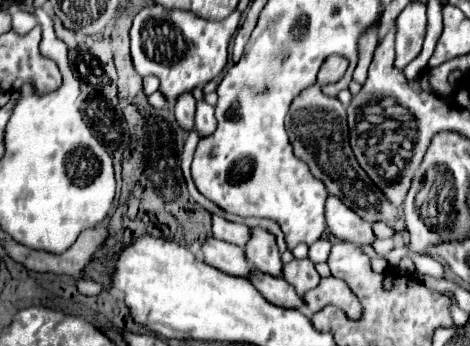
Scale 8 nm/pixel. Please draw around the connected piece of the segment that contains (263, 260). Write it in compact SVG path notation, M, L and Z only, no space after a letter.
M252 228L252 240L246 246L246 256L248 256L248 262L260 272L266 272L272 276L282 274L280 252L270 232L264 232L262 228Z

